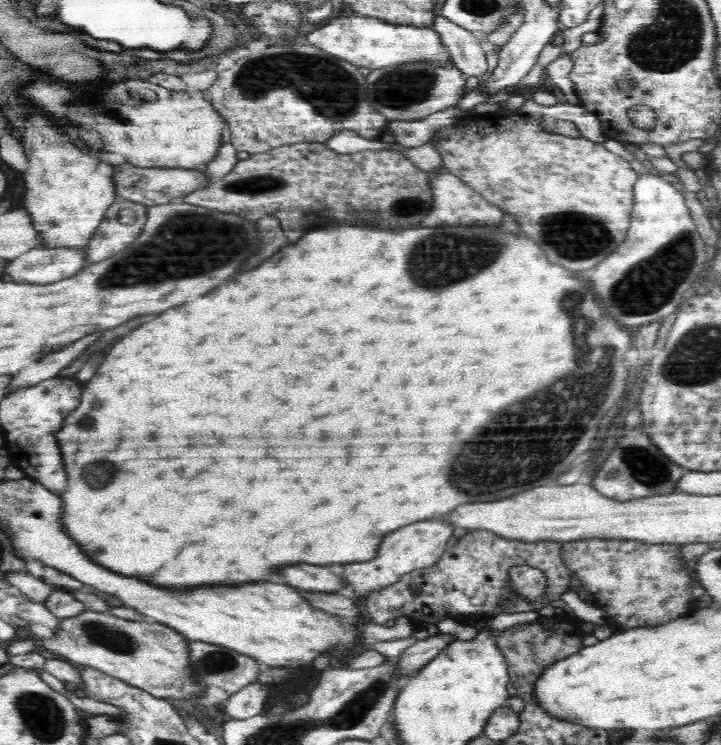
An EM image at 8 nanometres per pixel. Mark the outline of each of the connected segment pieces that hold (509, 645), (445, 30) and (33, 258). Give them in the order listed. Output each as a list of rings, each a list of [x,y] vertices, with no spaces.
[[[538,617],[532,622],[520,622],[508,630],[504,630],[496,638],[499,651],[506,656],[508,665],[508,678],[512,686],[516,688],[516,694],[526,704],[534,705],[534,686],[542,674],[544,668],[550,664],[560,662],[560,659],[580,652],[584,647],[580,636],[582,627],[576,621],[569,618],[558,617]]]
[[[442,15],[434,18],[433,30],[448,49],[451,62],[466,76],[480,78],[488,70],[481,35],[465,30]]]
[[[83,246],[36,247],[27,250],[6,266],[6,272],[24,282],[48,284],[72,276],[87,265]]]

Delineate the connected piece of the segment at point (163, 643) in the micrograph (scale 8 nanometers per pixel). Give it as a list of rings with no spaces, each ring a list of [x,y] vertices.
[[[84,610],[78,616],[62,618],[60,620],[60,630],[54,634],[54,638],[52,639],[37,640],[40,650],[50,650],[52,653],[72,660],[72,662],[94,667],[129,685],[145,690],[148,694],[156,698],[191,700],[194,696],[198,696],[198,694],[204,692],[204,687],[198,683],[198,680],[192,677],[192,661],[190,661],[190,647],[188,647],[189,640],[171,626],[162,624],[161,622],[132,622],[122,620],[110,614],[109,611],[94,612]]]

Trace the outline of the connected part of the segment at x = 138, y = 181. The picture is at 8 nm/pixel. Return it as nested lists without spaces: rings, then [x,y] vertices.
[[[123,166],[118,169],[115,176],[114,189],[116,195],[122,196],[126,200],[142,203],[147,207],[163,205],[176,201],[180,196],[187,195],[200,189],[202,184],[206,184],[206,171],[202,168],[182,169],[182,168],[137,168],[136,166]]]

